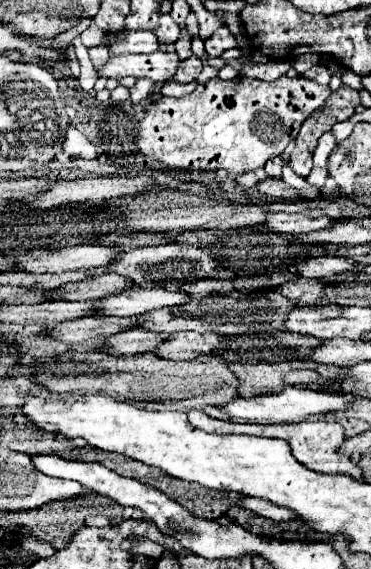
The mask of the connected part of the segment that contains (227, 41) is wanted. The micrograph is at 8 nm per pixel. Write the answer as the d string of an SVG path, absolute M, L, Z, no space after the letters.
M221 26L211 38L205 40L205 52L211 56L211 58L219 58L225 50L229 48L237 48L237 40L235 36L229 32L227 26Z

